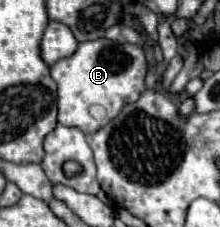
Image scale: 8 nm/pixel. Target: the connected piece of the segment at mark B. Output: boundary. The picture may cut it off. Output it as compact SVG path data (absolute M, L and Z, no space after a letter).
M102 38L82 42L72 56L50 66L50 72L58 84L58 122L64 126L76 126L88 134L114 120L126 102L130 104L140 98L146 90L148 62L142 46Z

